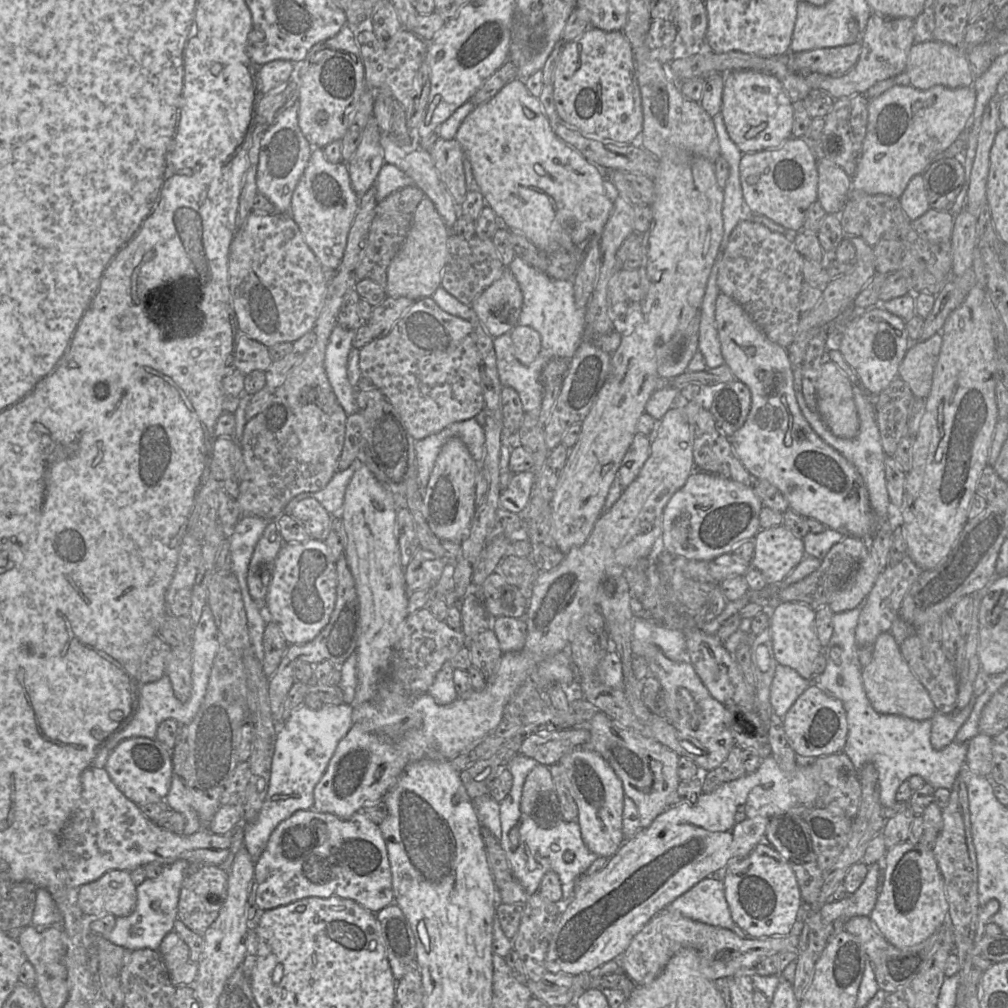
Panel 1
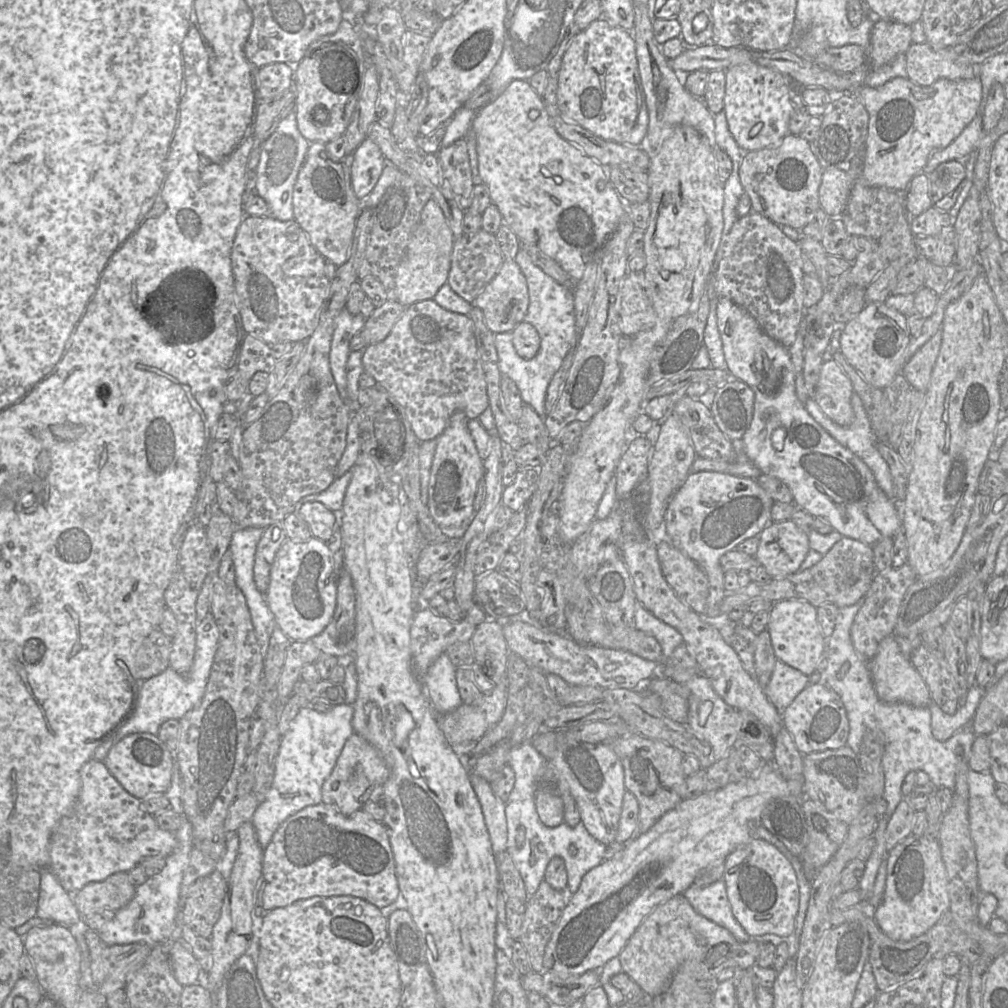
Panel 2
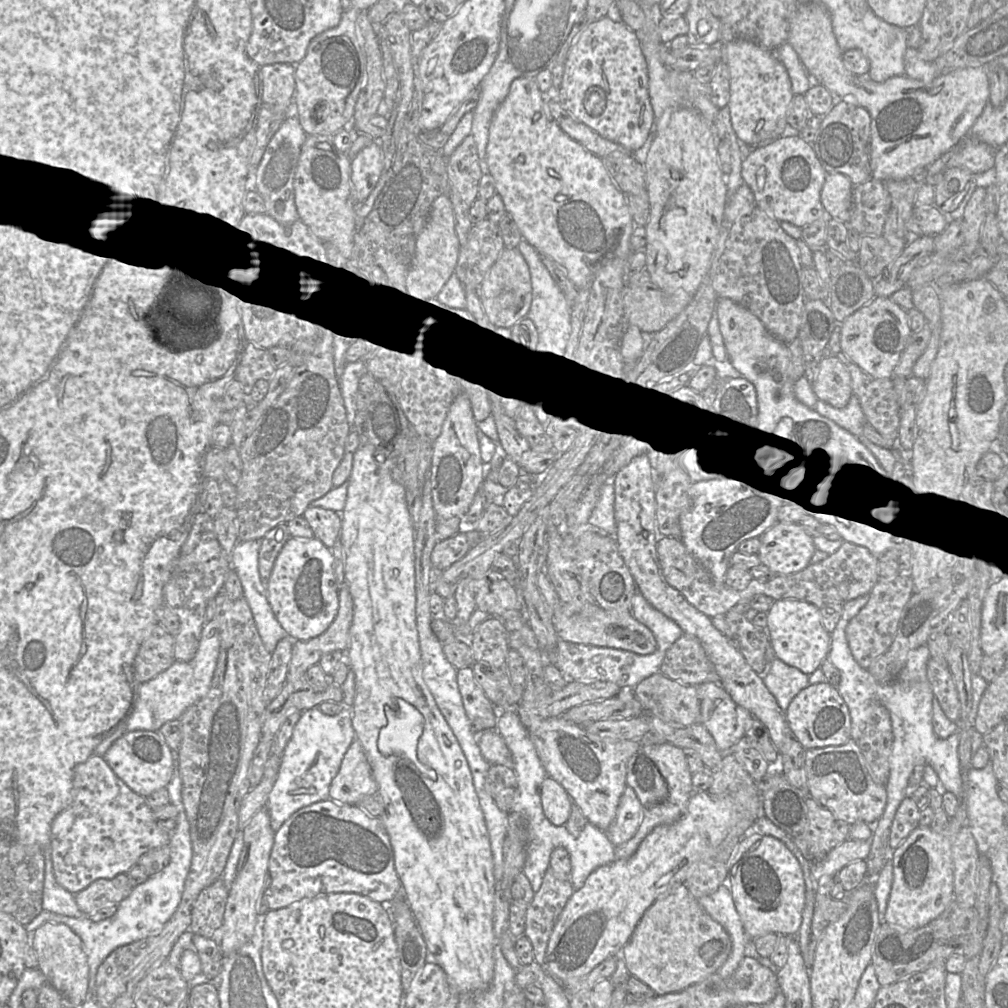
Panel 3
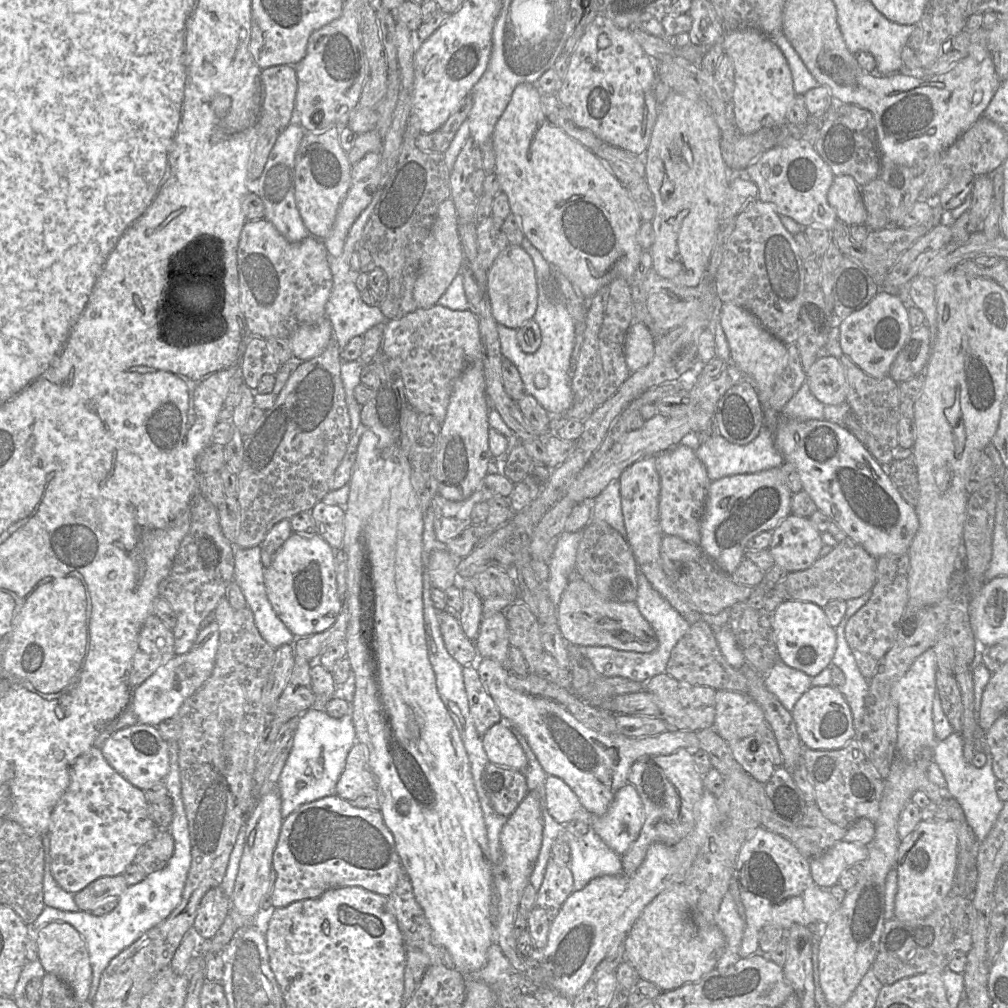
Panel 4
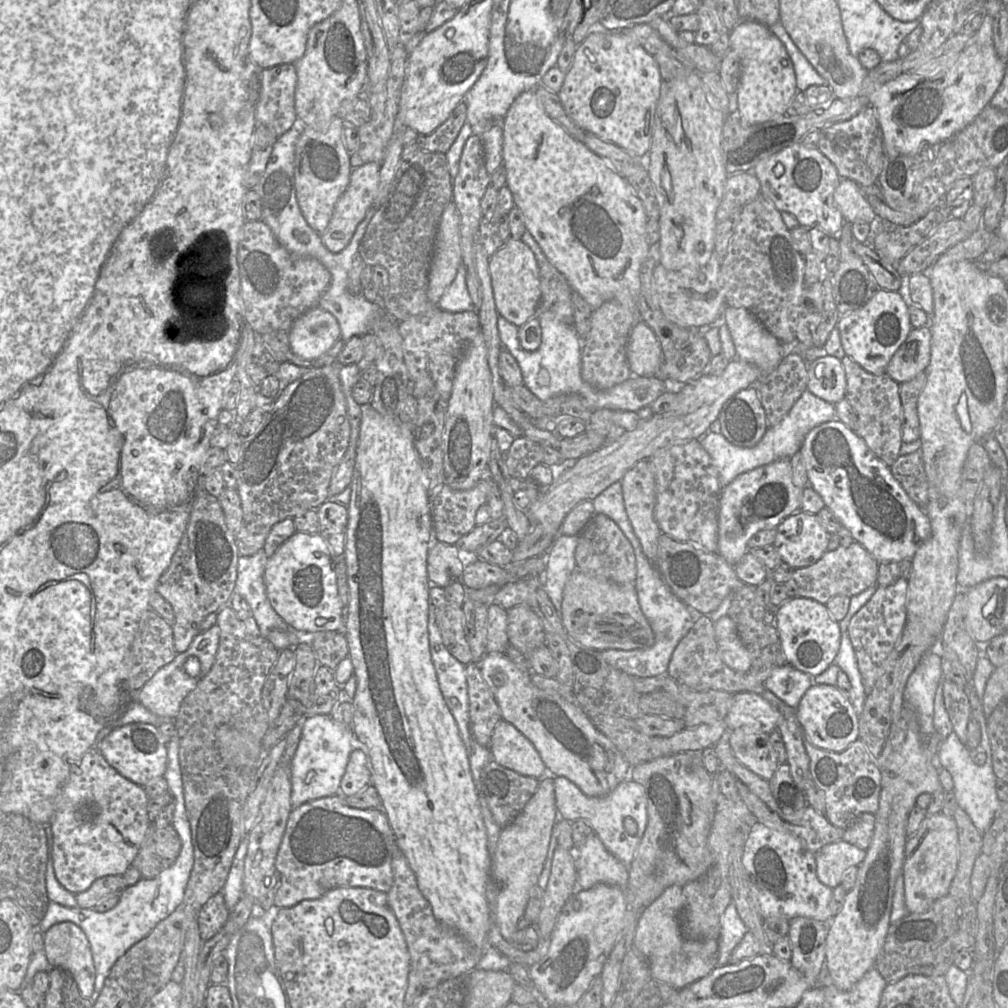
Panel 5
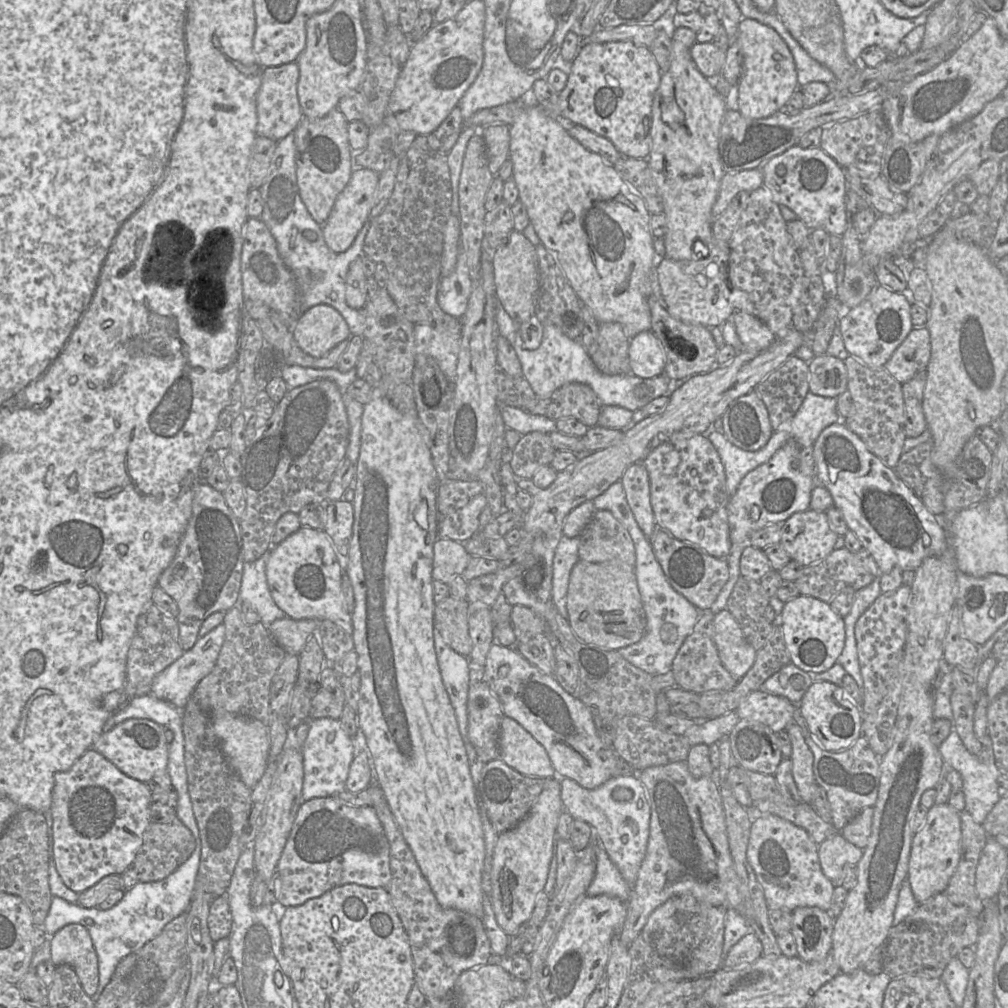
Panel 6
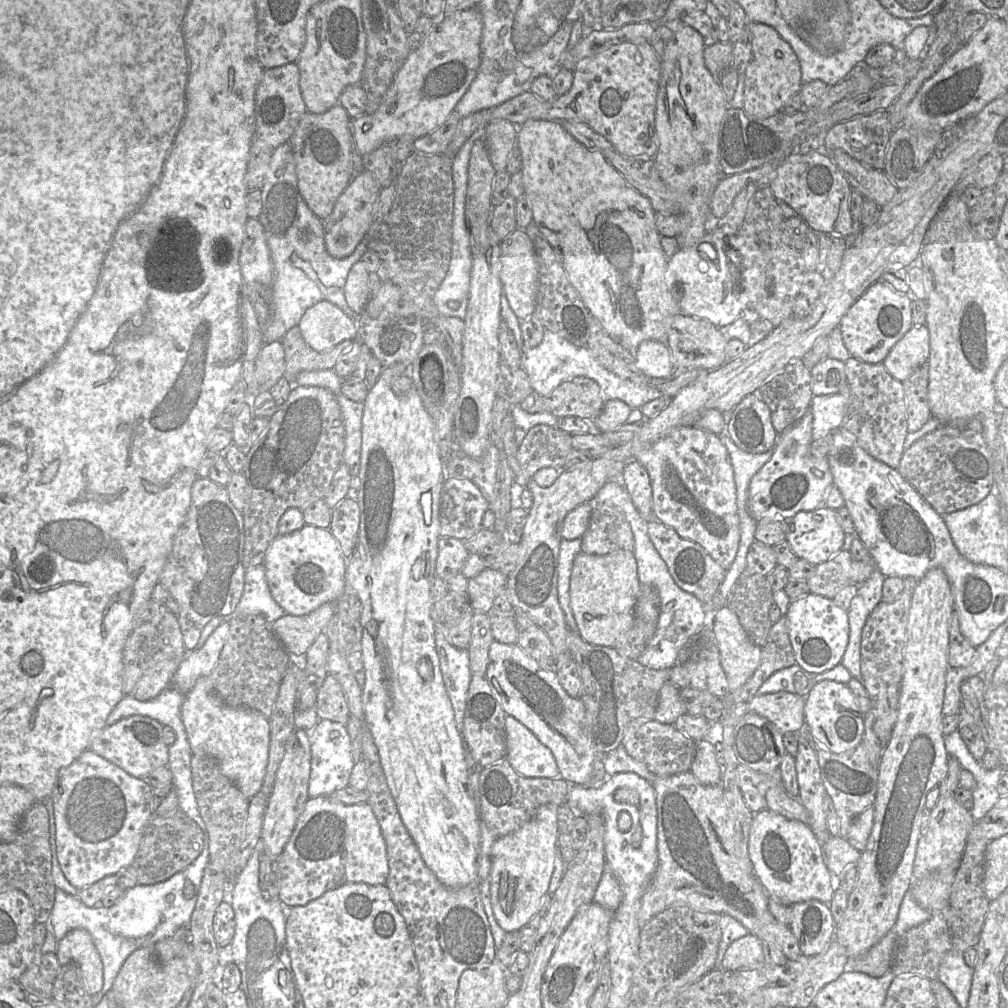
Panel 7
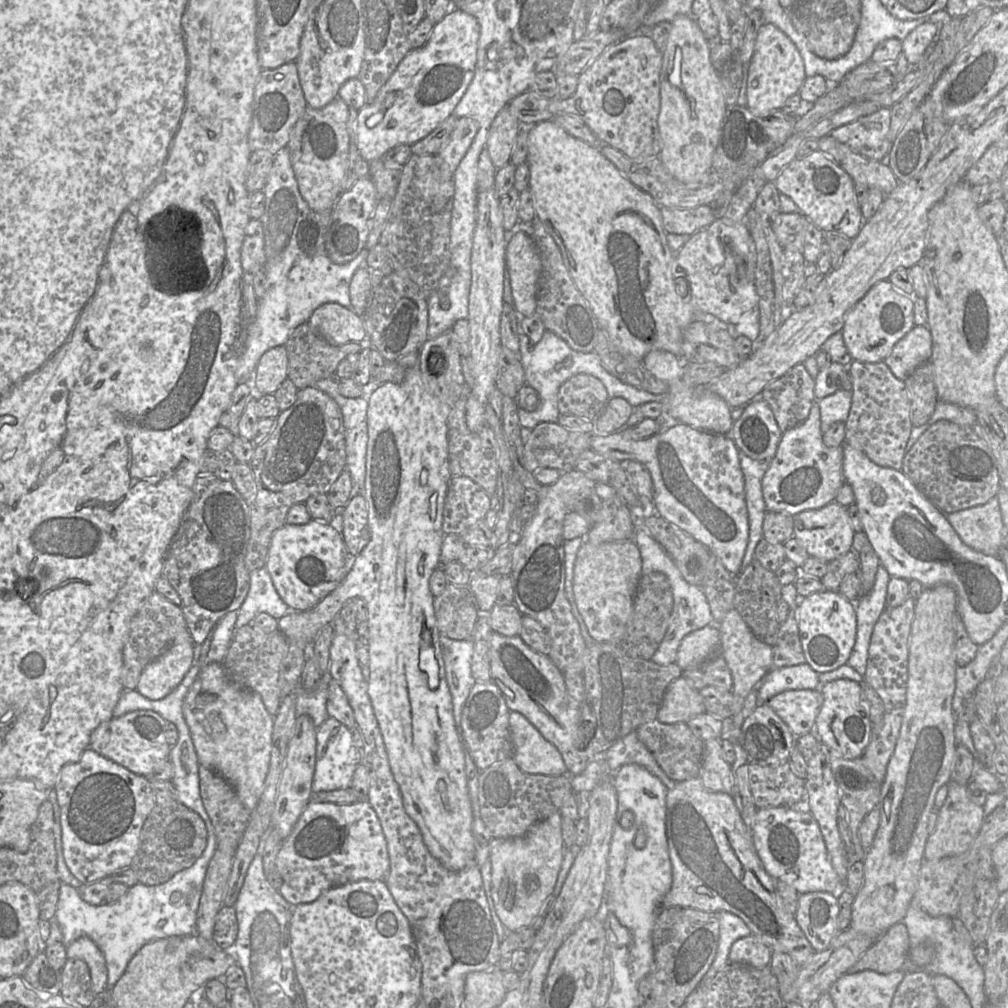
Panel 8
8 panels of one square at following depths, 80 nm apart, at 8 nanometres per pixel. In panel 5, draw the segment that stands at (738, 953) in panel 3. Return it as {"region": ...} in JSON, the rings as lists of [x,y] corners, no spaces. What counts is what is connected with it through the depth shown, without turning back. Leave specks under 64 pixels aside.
{"region":[[[731,902],[721,916],[720,937],[718,940],[718,966],[730,963],[733,950],[747,931],[748,928],[739,916],[735,904]]]}

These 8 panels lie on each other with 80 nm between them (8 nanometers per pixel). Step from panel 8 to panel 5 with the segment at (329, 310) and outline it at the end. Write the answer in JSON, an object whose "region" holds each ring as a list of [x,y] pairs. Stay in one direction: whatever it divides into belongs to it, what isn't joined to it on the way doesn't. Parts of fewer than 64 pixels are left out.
{"region":[[[315,306],[295,320],[288,331],[290,349],[306,360],[316,360],[340,340],[340,326],[330,312]]]}

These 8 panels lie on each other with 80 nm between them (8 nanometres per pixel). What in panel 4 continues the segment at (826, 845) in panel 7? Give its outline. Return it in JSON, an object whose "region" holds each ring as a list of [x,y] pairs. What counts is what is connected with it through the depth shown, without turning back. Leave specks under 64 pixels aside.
{"region":[[[839,841],[819,857],[809,859],[812,878],[820,888],[829,889],[848,867],[864,863],[868,855],[869,846]]]}

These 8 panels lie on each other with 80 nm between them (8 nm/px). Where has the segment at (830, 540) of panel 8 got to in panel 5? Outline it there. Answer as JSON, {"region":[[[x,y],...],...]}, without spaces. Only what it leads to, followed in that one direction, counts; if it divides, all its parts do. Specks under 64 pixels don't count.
{"region":[[[798,511],[785,518],[776,528],[773,546],[777,549],[783,563],[794,569],[815,564],[826,552],[830,541],[830,533],[821,525],[817,515]]]}

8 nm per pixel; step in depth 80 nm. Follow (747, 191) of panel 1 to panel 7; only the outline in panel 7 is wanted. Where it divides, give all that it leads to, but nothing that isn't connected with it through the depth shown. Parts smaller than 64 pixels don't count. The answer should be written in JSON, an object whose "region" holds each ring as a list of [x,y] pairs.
{"region":[[[815,150],[807,154],[794,151],[781,160],[776,177],[769,184],[775,197],[790,205],[816,233],[835,234],[853,238],[849,199],[852,188],[828,153]]]}

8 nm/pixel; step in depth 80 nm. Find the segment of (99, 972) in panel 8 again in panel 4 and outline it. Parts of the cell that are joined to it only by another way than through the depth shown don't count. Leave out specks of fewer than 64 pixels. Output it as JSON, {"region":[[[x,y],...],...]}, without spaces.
{"region":[[[53,922],[36,933],[38,960],[46,973],[60,977],[73,991],[79,1001],[87,1001],[92,981],[92,969],[86,943],[80,933],[70,924]]]}

